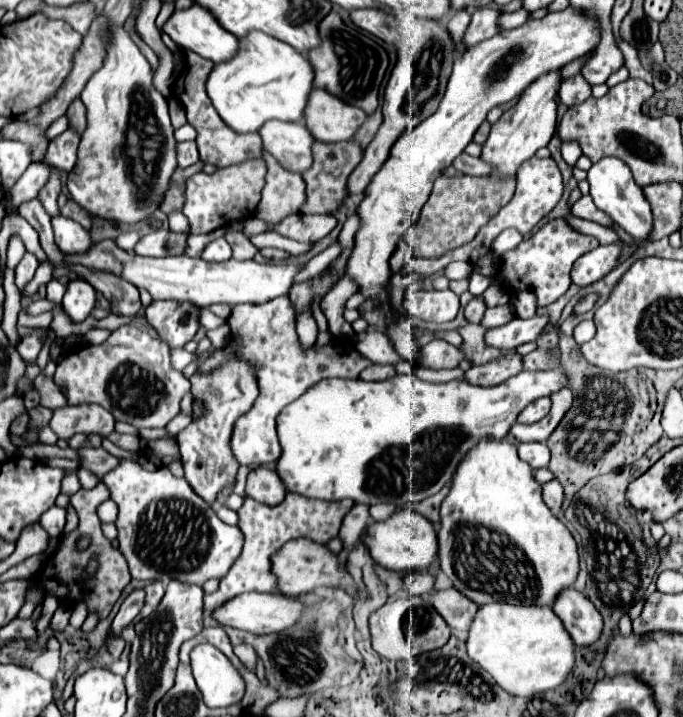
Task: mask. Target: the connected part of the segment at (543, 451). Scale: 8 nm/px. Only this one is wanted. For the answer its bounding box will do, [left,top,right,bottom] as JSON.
[518,443,550,469]

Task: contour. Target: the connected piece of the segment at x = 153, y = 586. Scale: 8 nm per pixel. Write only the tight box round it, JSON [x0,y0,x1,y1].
[146,581,164,605]

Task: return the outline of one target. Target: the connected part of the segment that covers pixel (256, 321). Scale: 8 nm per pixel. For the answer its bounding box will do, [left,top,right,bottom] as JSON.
[228,297,370,467]

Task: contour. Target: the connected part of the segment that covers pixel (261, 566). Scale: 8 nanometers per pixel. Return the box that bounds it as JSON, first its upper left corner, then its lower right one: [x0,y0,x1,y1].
[204,493,352,613]

